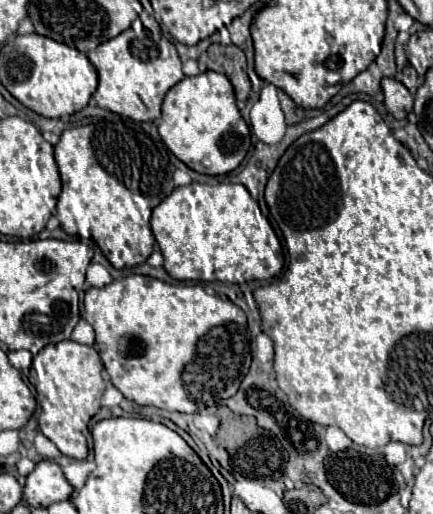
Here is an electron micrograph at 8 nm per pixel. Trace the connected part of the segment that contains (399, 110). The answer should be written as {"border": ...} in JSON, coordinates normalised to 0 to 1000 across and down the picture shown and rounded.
{"border":[[[882,152],[882,179],[887,206],[915,233],[928,233],[952,218],[956,191],[928,160],[919,160],[915,152]]]}

